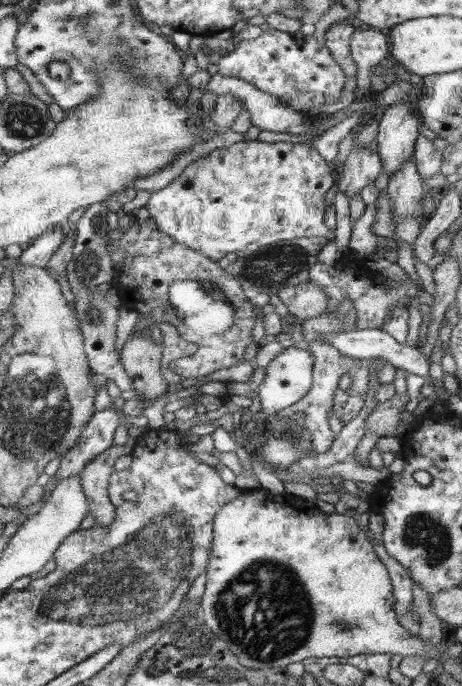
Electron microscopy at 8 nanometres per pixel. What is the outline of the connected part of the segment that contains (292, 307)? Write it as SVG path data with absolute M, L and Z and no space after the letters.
M310 279L278 291L280 300L288 312L300 320L322 316L327 312L329 298L322 287Z

